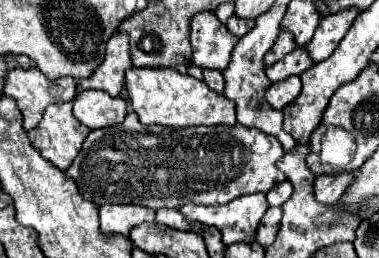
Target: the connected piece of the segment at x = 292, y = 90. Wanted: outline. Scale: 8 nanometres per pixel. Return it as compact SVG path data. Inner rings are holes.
M288 76L282 82L274 82L268 90L266 90L266 100L270 102L272 108L282 110L286 104L290 104L292 100L298 98L302 90L302 82L300 76Z

